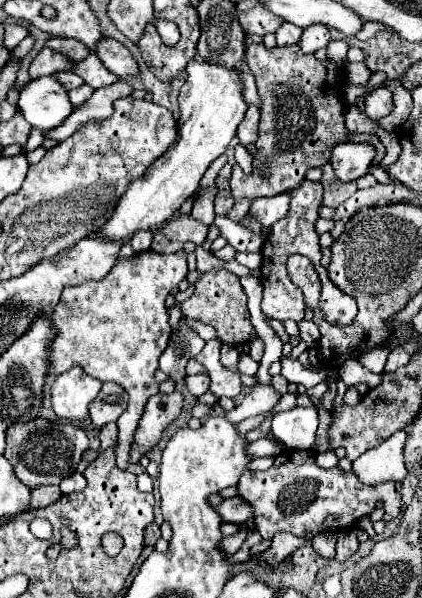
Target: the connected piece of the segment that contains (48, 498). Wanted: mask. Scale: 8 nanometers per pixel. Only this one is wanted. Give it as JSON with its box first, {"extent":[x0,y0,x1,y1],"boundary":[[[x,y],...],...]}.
{"extent":[31,485,61,509],"boundary":[[[51,485],[51,487],[41,487],[41,489],[33,489],[31,491],[31,509],[41,509],[47,507],[51,503],[55,503],[61,497],[59,487]]]}

